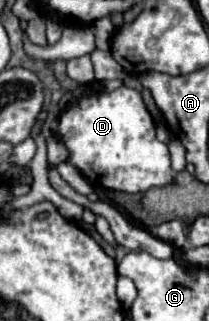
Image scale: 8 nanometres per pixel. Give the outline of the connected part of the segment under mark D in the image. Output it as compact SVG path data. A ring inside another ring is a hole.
M119 87L113 93L99 93L79 99L71 109L61 111L59 117L59 139L69 149L69 163L77 167L91 183L101 183L107 189L117 189L125 193L143 193L157 185L167 185L173 181L173 169L169 163L169 149L155 137L153 119L143 103L139 91L129 87Z

